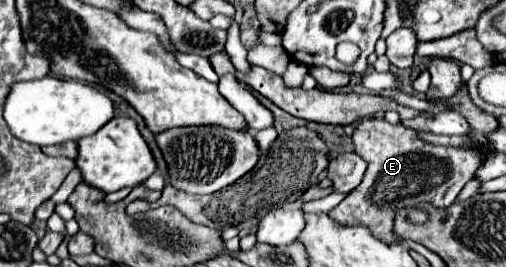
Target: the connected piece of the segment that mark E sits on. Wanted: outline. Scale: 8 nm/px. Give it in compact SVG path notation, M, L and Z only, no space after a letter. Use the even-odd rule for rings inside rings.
M365 119L357 125L353 133L353 145L355 153L367 161L367 171L357 189L353 189L335 209L329 211L329 217L337 221L339 225L349 225L353 227L355 221L357 225L365 225L377 239L391 243L391 241L401 241L395 235L385 235L387 231L393 231L393 221L395 213L401 207L417 207L421 203L431 203L435 207L449 207L459 191L465 187L465 183L475 175L477 165L481 165L481 153L473 149L457 149L457 147L433 147L429 143L423 143L415 133L405 127L403 123L391 125L385 119Z

